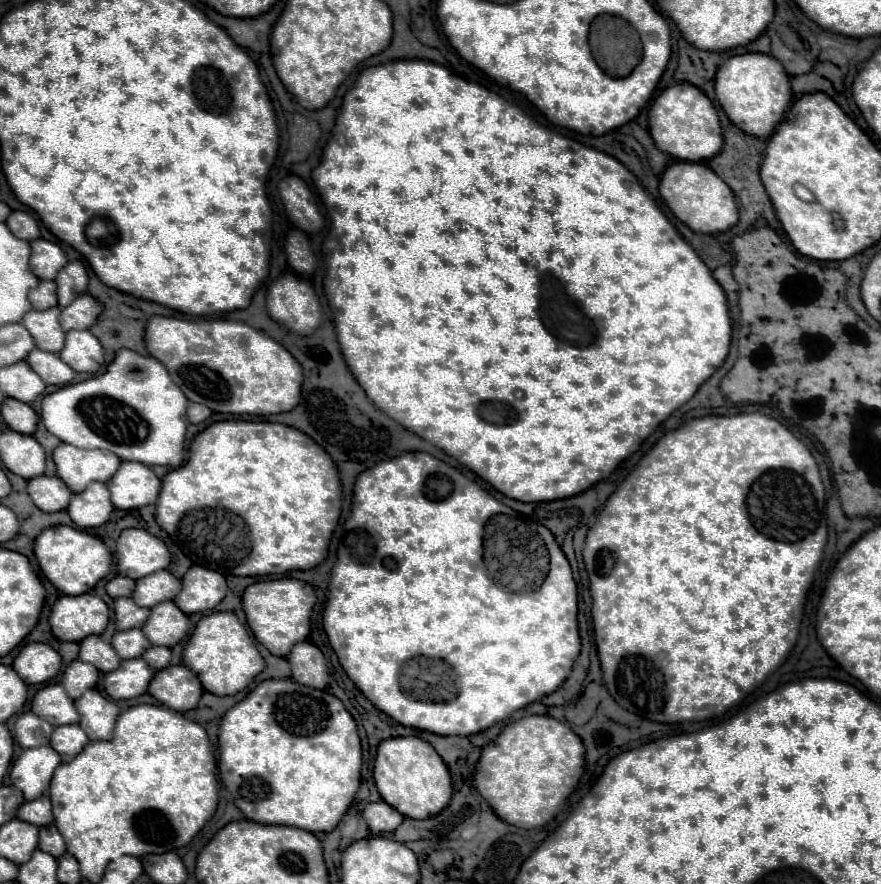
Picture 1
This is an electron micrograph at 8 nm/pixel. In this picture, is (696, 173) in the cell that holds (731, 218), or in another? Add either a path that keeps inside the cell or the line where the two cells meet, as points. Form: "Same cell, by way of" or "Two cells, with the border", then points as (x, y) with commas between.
Same cell, by way of (707, 200)

